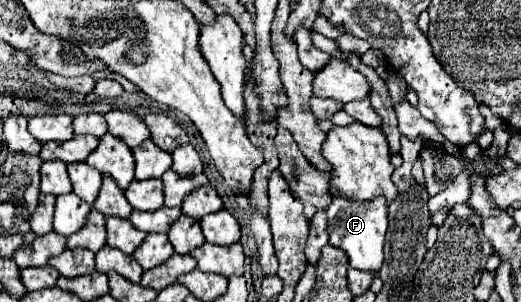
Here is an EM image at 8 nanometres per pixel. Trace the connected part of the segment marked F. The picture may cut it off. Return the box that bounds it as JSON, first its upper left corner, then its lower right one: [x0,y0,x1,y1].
[327,197,387,273]

